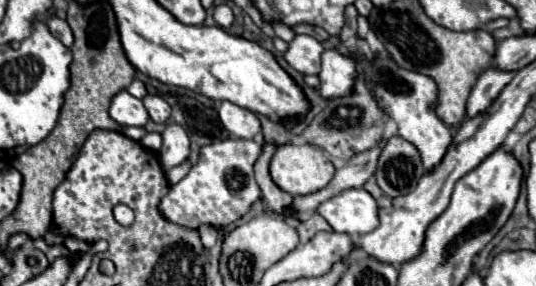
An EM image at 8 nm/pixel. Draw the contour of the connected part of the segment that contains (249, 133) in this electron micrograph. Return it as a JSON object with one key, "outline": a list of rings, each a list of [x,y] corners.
{"outline":[[[223,101],[219,105],[219,119],[223,123],[223,127],[233,135],[233,137],[241,137],[241,139],[255,139],[261,133],[261,121],[255,113]]]}

